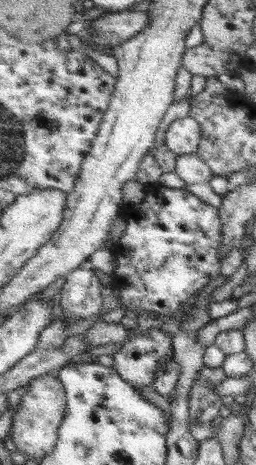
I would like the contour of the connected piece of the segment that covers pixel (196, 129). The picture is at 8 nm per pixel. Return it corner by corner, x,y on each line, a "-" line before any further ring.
187,116
183,120
177,120
171,124
171,128
165,134
167,146
177,154
197,154
203,140
203,128
195,118

